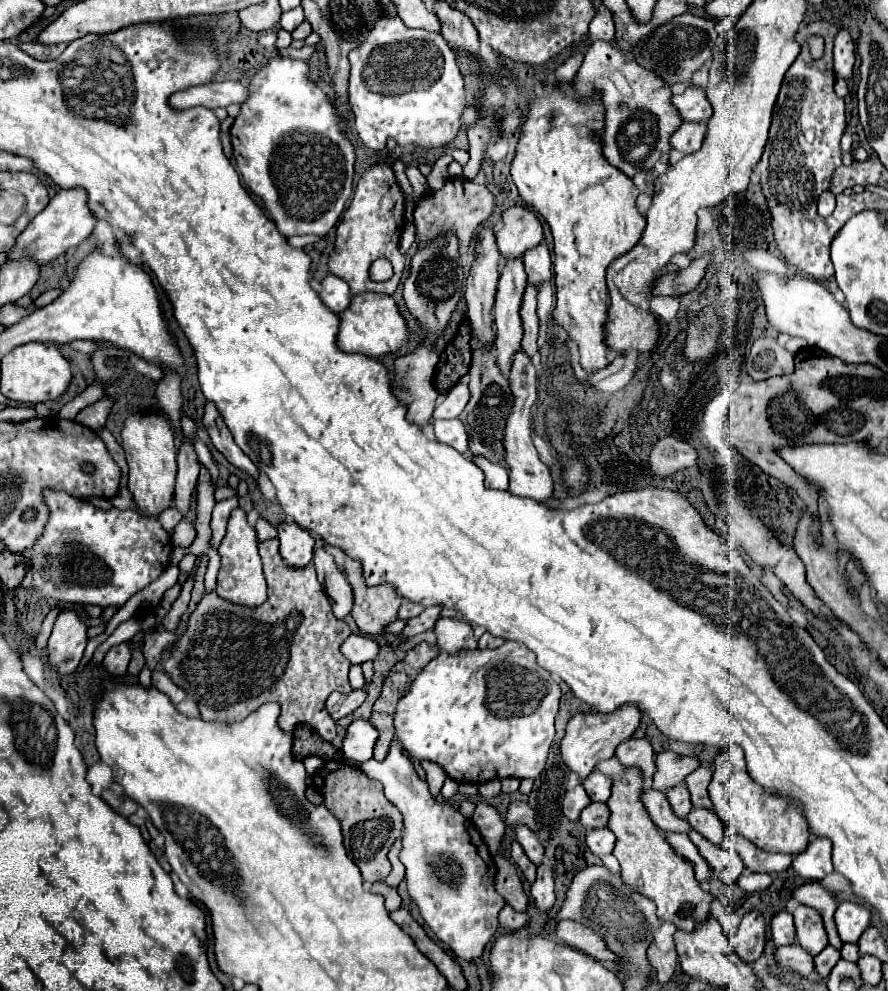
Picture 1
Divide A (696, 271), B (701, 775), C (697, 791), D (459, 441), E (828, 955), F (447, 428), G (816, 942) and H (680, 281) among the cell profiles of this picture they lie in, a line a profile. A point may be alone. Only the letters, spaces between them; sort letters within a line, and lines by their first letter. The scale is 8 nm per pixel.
A H
B C
D F
E
G

